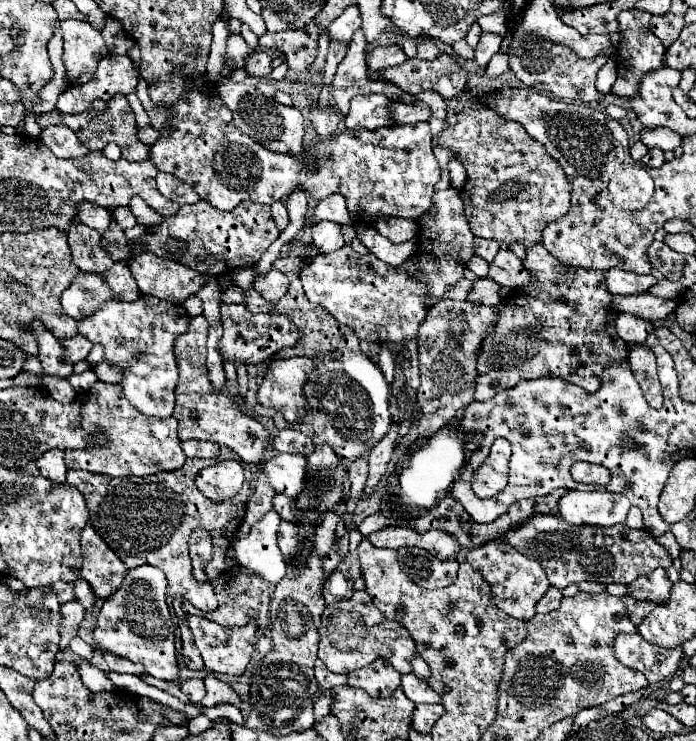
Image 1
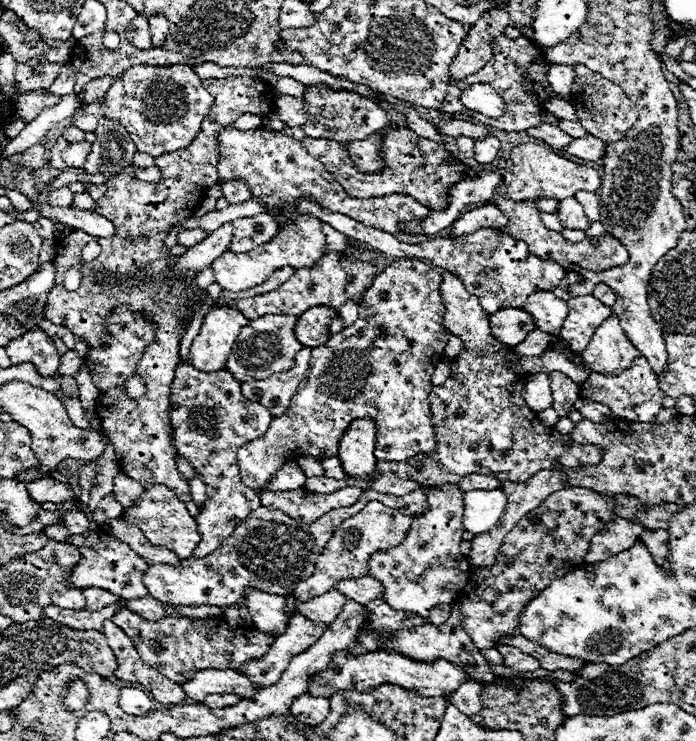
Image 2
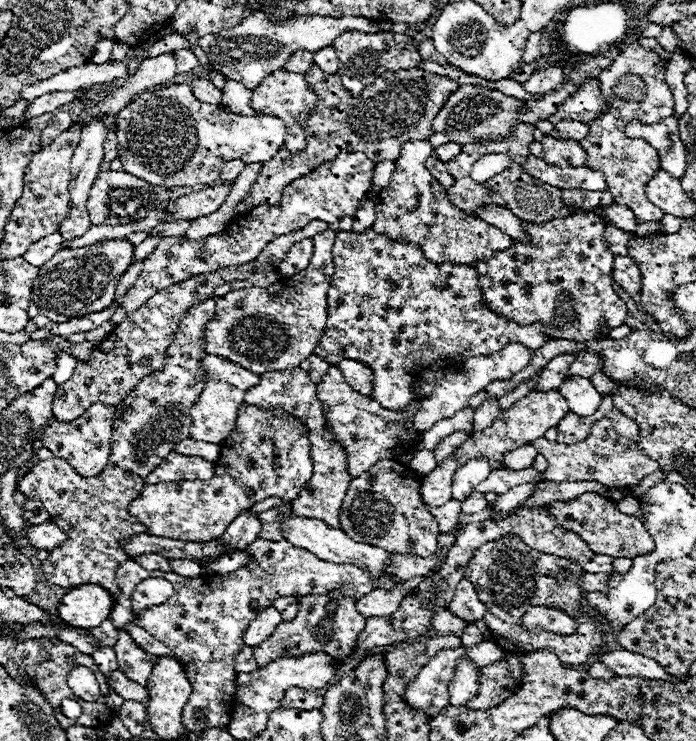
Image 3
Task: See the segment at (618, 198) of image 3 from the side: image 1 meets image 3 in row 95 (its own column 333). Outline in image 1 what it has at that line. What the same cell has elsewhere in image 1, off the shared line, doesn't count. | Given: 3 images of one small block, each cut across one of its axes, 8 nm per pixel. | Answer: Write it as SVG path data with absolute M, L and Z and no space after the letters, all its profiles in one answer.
M364 590L354 592L354 596L348 600L326 606L322 612L322 624L318 626L318 634L320 634L318 658L328 666L328 670L336 674L348 674L356 668L368 666L378 656L388 658L400 674L408 674L412 670L410 660L416 644L410 632L402 624L384 618L384 614L374 606L372 598Z

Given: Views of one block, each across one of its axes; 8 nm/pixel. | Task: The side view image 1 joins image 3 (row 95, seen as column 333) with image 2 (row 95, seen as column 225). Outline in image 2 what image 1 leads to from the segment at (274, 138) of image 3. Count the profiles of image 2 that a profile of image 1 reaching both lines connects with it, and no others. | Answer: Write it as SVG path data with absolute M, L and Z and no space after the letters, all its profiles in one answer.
M132 66L116 78L104 100L80 106L72 114L72 124L82 132L94 132L100 118L118 120L130 132L136 150L156 158L186 148L200 132L212 104L214 98L206 92L202 80L190 66Z

